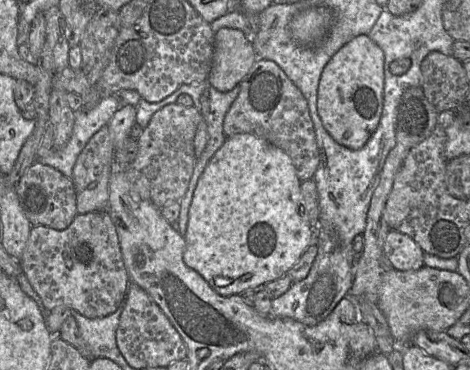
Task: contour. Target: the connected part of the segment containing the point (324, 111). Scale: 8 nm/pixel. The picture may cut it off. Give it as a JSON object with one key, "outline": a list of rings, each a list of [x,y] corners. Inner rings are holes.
{"outline":[[[358,35],[342,46],[325,65],[319,80],[317,112],[329,135],[351,150],[362,148],[378,126],[383,106],[384,55],[367,36]]]}

